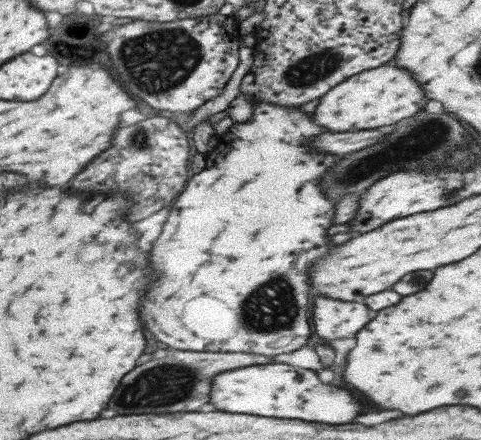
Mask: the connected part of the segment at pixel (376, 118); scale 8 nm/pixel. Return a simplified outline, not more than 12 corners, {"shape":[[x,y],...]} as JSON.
{"shape":[[390,62],[318,100],[326,132],[396,126],[428,102]]}

